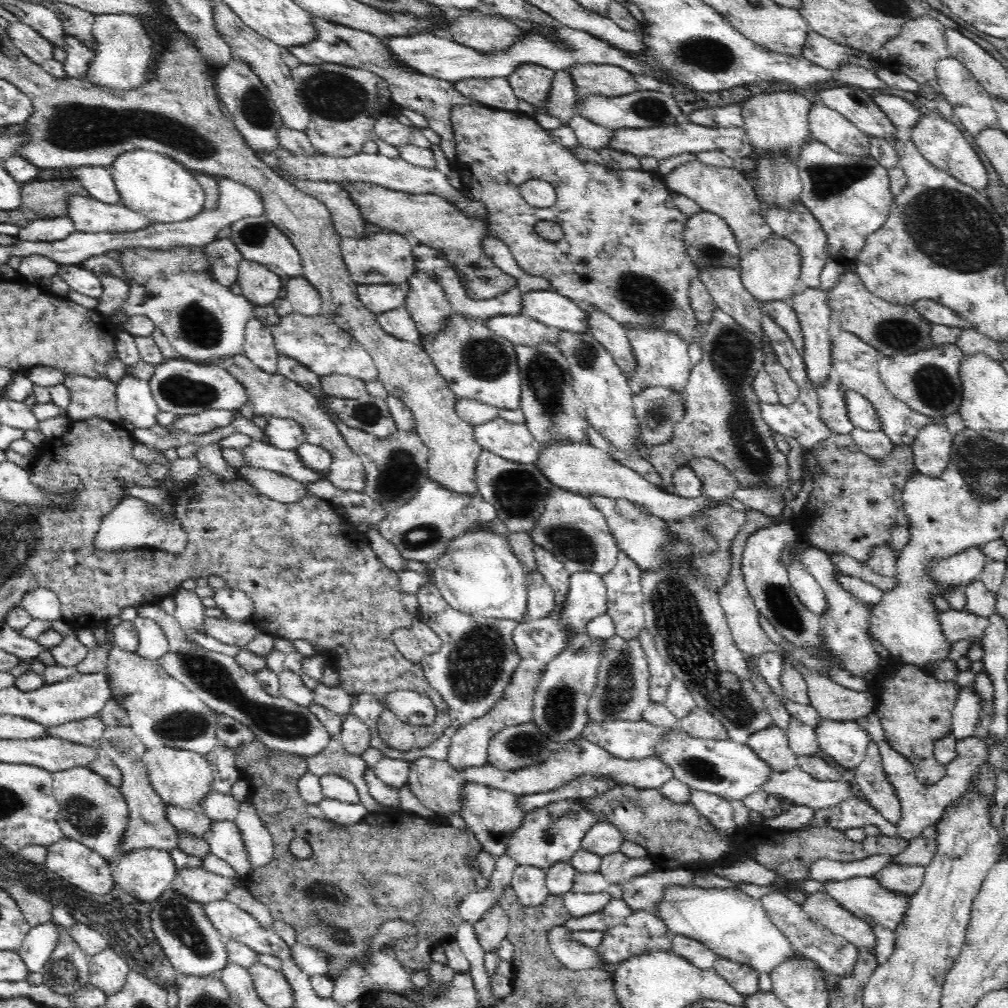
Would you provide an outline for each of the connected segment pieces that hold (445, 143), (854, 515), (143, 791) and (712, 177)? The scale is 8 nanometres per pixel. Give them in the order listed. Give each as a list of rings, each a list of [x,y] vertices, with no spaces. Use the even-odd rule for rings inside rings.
[[[310,15],[310,18],[315,28],[314,40],[310,44],[294,46],[289,48],[289,50],[303,64],[328,63],[365,68],[382,77],[388,83],[393,102],[399,104],[401,108],[413,110],[426,118],[429,127],[440,136],[440,145],[442,145],[446,158],[450,161],[452,168],[454,168],[457,162],[455,161],[455,140],[451,119],[452,108],[454,106],[464,106],[464,104],[484,106],[484,103],[464,95],[464,93],[456,89],[456,85],[453,82],[444,80],[442,77],[422,73],[422,71],[410,67],[405,62],[397,60],[393,50],[387,44],[386,38],[376,36],[374,33],[369,33],[362,29],[350,28],[316,15]]]
[[[833,433],[830,438],[810,448],[816,457],[818,472],[812,479],[812,491],[801,515],[794,518],[792,524],[798,529],[798,540],[826,551],[828,554],[842,554],[860,562],[872,559],[874,548],[891,545],[891,532],[894,527],[911,528],[911,520],[903,509],[901,497],[903,486],[914,477],[917,471],[913,448],[910,444],[895,446],[882,460],[875,460],[860,450],[850,433]]]
[[[125,723],[106,727],[100,746],[102,754],[110,758],[121,772],[119,791],[127,802],[126,828],[117,846],[117,858],[140,849],[152,848],[169,851],[176,848],[178,830],[166,820],[165,803],[156,789],[152,787],[150,777],[146,772],[145,761],[142,760],[142,753],[146,750],[144,743]]]
[[[698,159],[685,162],[662,177],[671,191],[684,194],[694,200],[702,211],[718,213],[730,225],[742,254],[750,252],[762,239],[771,232],[760,214],[760,201],[754,186],[736,167],[714,166]]]

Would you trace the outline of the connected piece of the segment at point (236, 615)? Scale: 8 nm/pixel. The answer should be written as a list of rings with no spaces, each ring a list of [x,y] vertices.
[[[228,586],[222,590],[215,590],[214,600],[217,607],[232,620],[252,621],[254,614],[254,603],[252,599],[241,590]]]

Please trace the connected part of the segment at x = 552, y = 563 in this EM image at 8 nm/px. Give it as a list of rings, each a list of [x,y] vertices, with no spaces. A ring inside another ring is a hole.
[[[534,546],[534,552],[538,571],[546,577],[546,581],[550,583],[554,591],[554,604],[548,617],[558,616],[566,606],[566,598],[568,598],[568,592],[570,592],[569,580],[571,574],[566,570],[564,563],[550,551],[544,550],[544,547]]]

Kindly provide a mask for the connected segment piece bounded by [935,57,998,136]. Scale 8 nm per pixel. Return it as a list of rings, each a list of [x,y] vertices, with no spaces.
[[[949,57],[938,62],[936,75],[938,84],[945,98],[951,104],[953,112],[958,116],[970,134],[975,134],[986,127],[998,127],[997,114],[993,107],[990,93],[984,89],[982,83],[976,80],[958,60]]]

